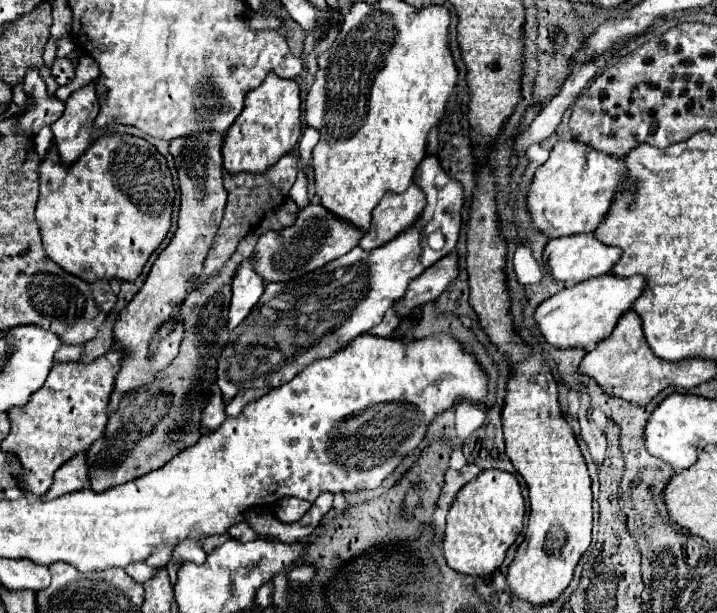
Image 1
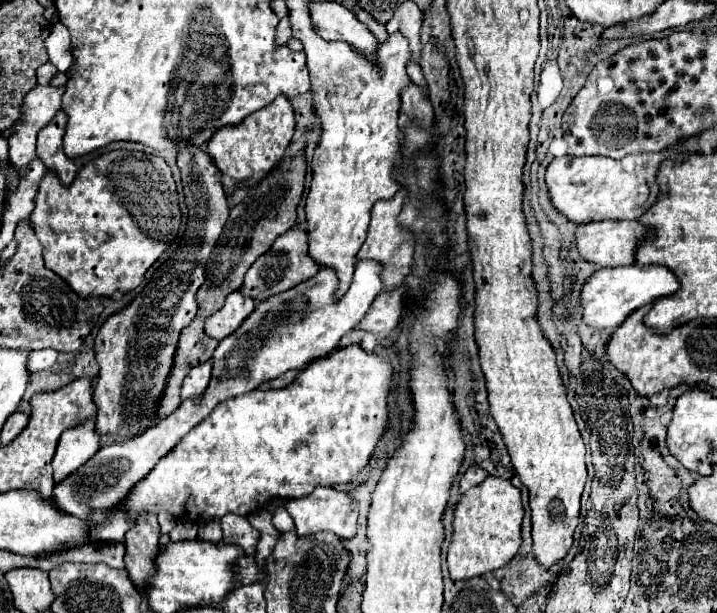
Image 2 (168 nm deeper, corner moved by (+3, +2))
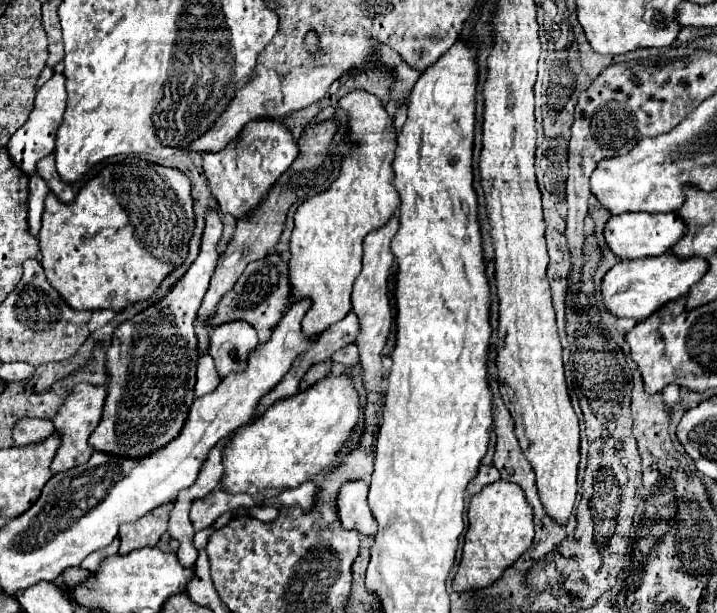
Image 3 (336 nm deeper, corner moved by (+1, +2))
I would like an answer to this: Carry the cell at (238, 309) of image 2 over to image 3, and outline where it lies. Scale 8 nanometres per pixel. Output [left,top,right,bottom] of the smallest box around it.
[209,320,259,374]

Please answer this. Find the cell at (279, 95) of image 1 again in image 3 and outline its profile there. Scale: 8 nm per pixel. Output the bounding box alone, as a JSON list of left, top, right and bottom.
[203,118,297,218]

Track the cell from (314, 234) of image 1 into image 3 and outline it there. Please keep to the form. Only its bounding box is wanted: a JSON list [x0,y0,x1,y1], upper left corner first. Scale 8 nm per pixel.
[213,254,293,342]

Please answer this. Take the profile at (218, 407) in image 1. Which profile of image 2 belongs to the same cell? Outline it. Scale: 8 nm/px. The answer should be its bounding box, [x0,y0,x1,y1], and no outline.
[181,362,211,398]

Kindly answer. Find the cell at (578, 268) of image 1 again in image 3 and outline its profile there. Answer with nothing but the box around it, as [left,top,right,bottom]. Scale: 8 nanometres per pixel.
[603,212,685,260]

